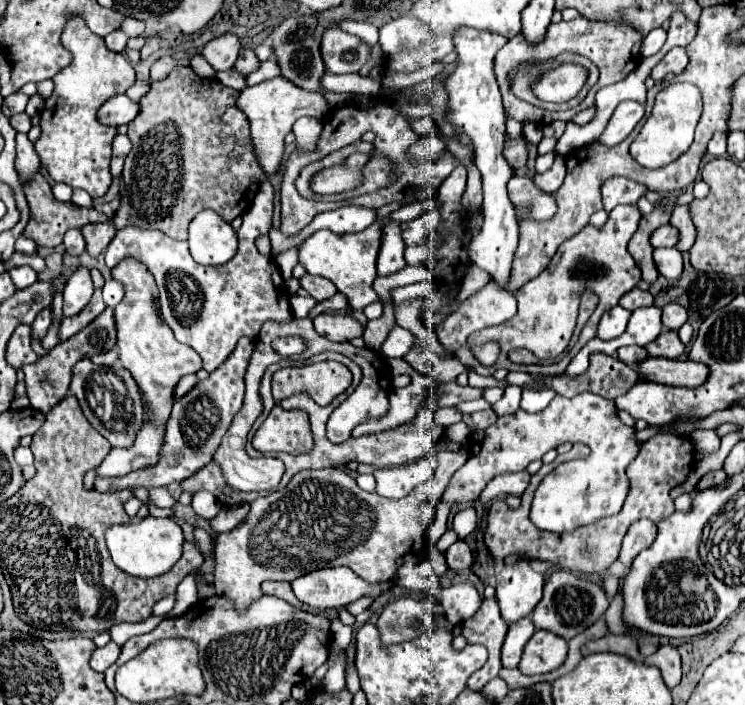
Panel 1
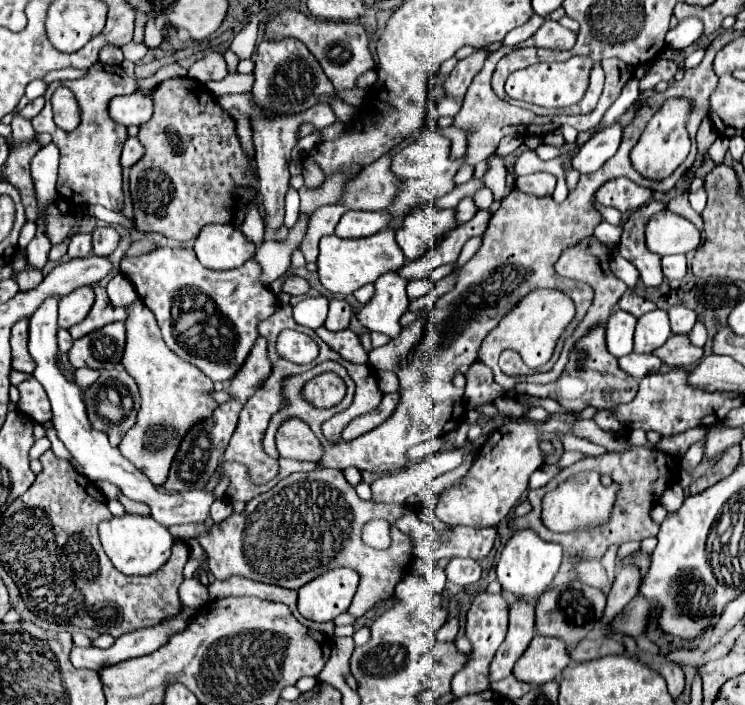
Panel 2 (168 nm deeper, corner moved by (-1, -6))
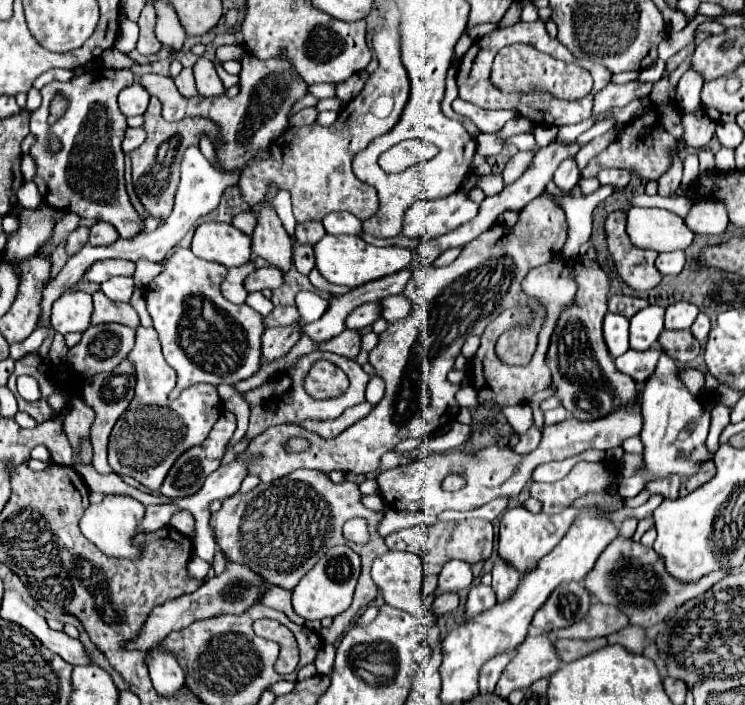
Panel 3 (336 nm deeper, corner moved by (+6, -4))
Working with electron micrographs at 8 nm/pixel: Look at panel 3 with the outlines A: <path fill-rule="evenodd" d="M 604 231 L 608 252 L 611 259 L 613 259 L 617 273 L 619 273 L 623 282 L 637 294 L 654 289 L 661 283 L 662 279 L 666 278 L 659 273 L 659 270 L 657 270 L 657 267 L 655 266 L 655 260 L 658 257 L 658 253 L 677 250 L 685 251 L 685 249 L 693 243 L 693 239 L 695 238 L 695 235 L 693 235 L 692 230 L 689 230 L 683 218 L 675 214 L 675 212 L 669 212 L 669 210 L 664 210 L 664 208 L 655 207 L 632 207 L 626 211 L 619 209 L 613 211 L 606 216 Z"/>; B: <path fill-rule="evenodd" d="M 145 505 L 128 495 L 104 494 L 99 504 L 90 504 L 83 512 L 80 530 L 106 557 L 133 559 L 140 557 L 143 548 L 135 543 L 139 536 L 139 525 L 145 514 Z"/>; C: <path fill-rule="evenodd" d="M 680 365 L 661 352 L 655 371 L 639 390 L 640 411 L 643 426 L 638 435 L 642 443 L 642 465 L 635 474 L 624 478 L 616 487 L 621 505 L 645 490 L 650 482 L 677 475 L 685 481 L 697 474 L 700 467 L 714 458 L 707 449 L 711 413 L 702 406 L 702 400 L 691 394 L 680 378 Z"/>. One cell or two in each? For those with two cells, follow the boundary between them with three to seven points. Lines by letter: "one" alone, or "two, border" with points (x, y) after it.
A: two, border (626, 211), (625, 230), (630, 241), (636, 247), (654, 250), (657, 253)
B: one
C: one

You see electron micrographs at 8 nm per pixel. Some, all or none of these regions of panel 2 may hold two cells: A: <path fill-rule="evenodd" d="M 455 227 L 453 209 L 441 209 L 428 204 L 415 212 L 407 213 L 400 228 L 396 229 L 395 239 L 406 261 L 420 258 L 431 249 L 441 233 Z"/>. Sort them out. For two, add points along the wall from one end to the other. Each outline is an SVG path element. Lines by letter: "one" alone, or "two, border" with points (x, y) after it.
A: one

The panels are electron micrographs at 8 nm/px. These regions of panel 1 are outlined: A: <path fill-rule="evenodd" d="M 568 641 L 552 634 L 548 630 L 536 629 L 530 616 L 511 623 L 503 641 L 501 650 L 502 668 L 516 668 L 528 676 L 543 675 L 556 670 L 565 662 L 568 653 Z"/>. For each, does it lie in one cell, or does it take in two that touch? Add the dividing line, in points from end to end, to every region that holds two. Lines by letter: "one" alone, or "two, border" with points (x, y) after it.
A: two, border (535, 628), (524, 644), (518, 666)

